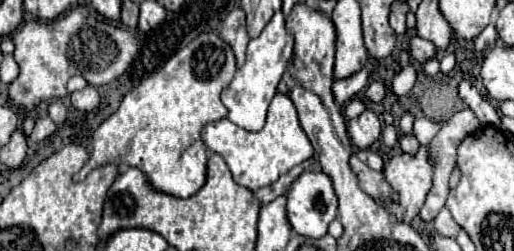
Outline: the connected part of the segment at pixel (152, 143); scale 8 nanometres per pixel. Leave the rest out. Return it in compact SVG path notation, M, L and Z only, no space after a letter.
M208 31L198 35L174 53L158 73L125 95L118 111L100 123L92 135L90 159L74 175L74 181L82 181L94 167L116 163L142 169L150 185L158 191L184 199L200 191L206 183L208 161L208 149L204 147L200 131L206 123L228 115L228 109L220 101L220 91L228 87L234 73L234 53L218 33Z

